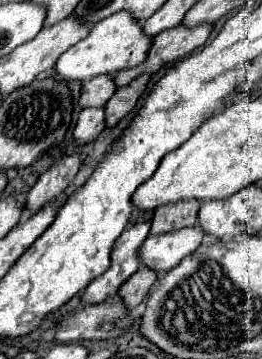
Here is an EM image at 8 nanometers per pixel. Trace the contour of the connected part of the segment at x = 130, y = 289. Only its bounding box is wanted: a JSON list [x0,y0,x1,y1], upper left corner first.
[118,268,158,310]

